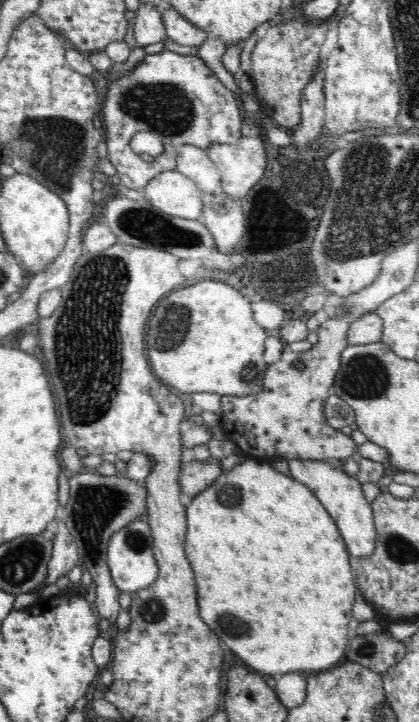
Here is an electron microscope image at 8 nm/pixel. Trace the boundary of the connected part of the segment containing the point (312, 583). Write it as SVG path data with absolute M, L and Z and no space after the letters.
M248 457L243 463L238 463L230 471L220 474L206 490L198 493L187 501L186 507L186 540L185 552L196 579L196 595L198 595L198 610L200 616L210 624L218 636L230 646L230 650L244 660L248 666L259 674L275 677L286 672L304 672L312 674L330 670L345 661L348 640L352 634L348 622L352 618L352 604L355 597L355 576L350 566L350 555L340 531L330 513L314 496L314 493L301 482L280 473L268 463Z

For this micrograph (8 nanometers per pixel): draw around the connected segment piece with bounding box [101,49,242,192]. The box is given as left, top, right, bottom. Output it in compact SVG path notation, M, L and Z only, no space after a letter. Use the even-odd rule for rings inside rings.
M166 49L161 53L146 54L144 58L145 60L135 67L134 71L128 72L124 76L118 76L118 78L113 77L113 81L109 82L108 92L103 102L103 108L101 108L107 158L116 167L116 174L122 184L140 192L148 184L148 180L152 180L160 172L177 170L174 158L176 158L178 146L190 144L206 149L211 143L236 144L238 138L242 136L242 131L240 131L242 130L242 116L232 91L226 88L221 80L209 70L198 54L184 56ZM148 128L155 129L164 136L163 153L152 162L144 161L130 147L132 136L136 132Z

